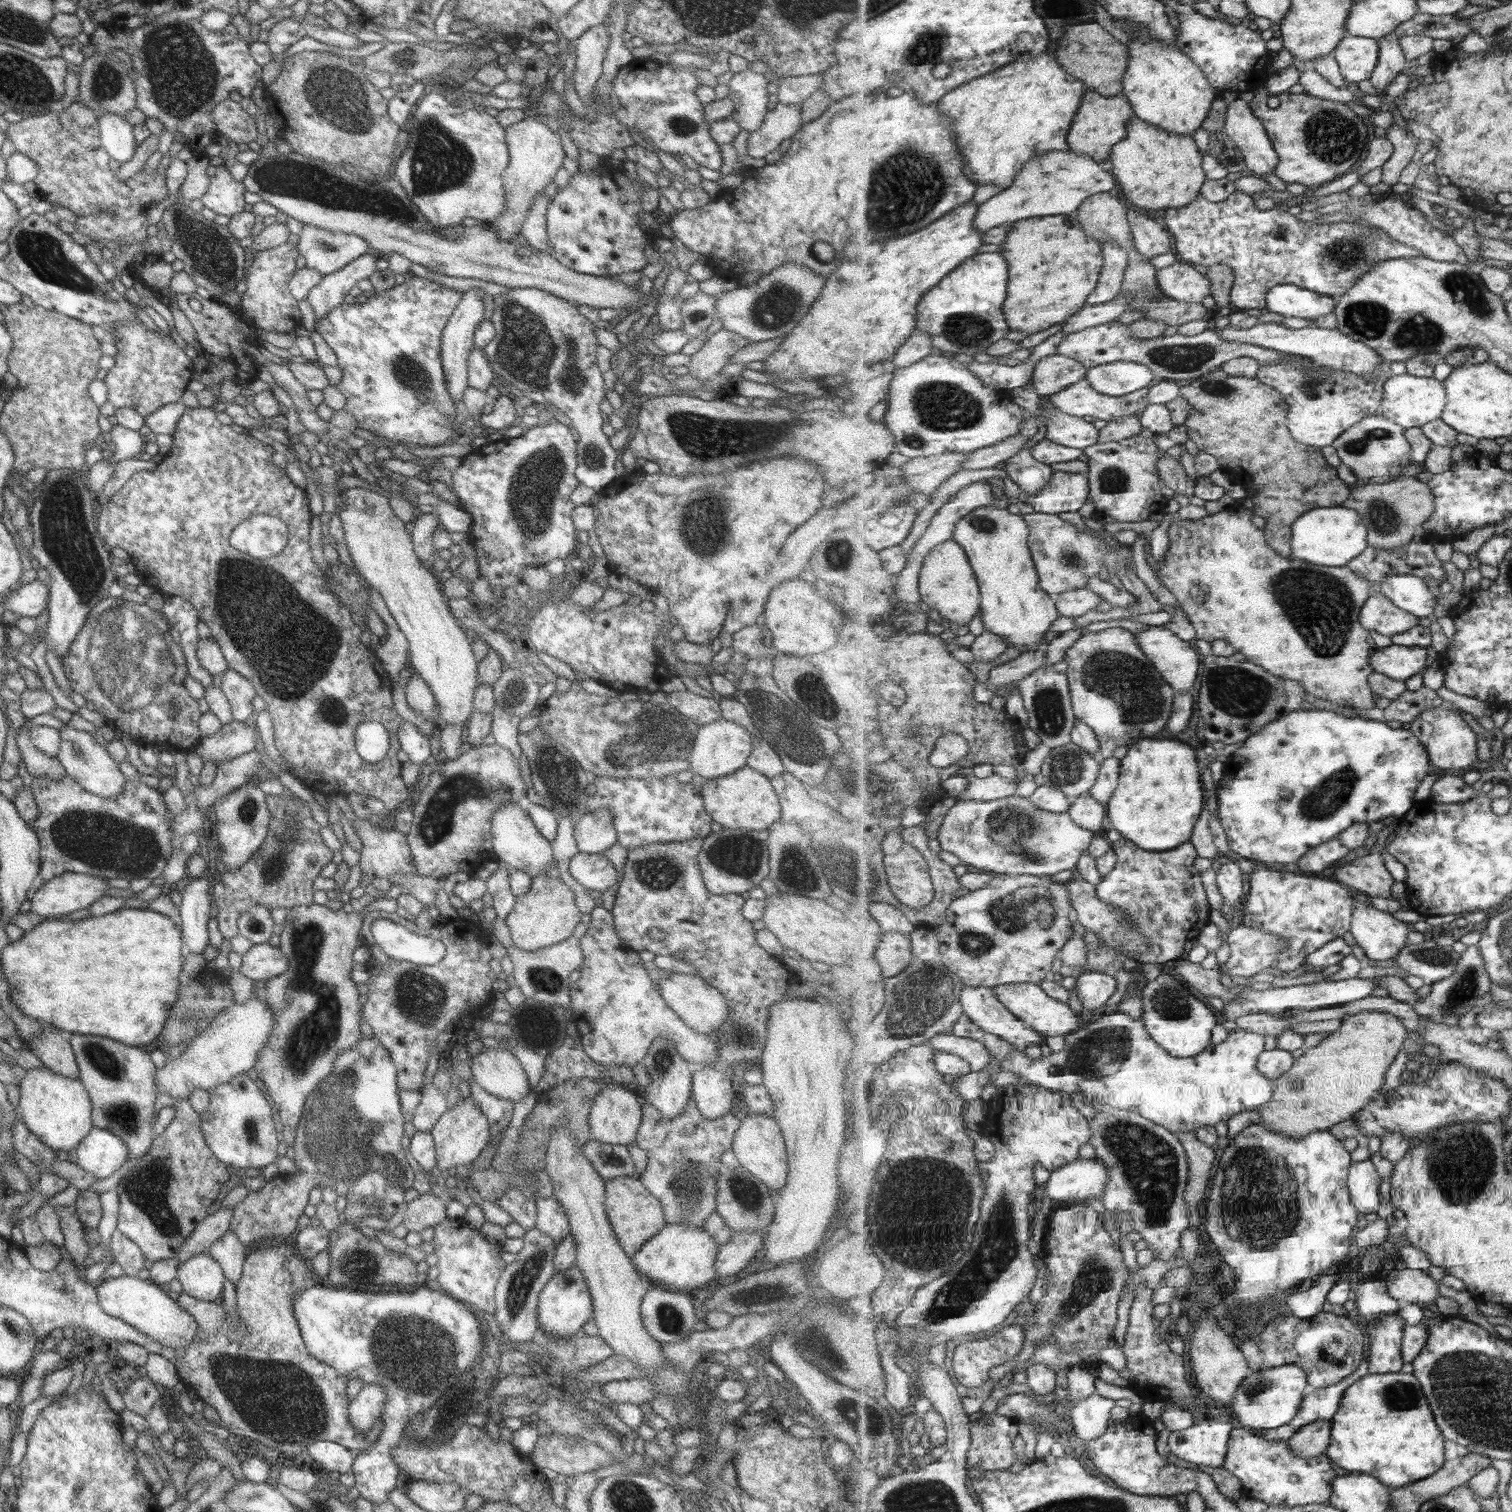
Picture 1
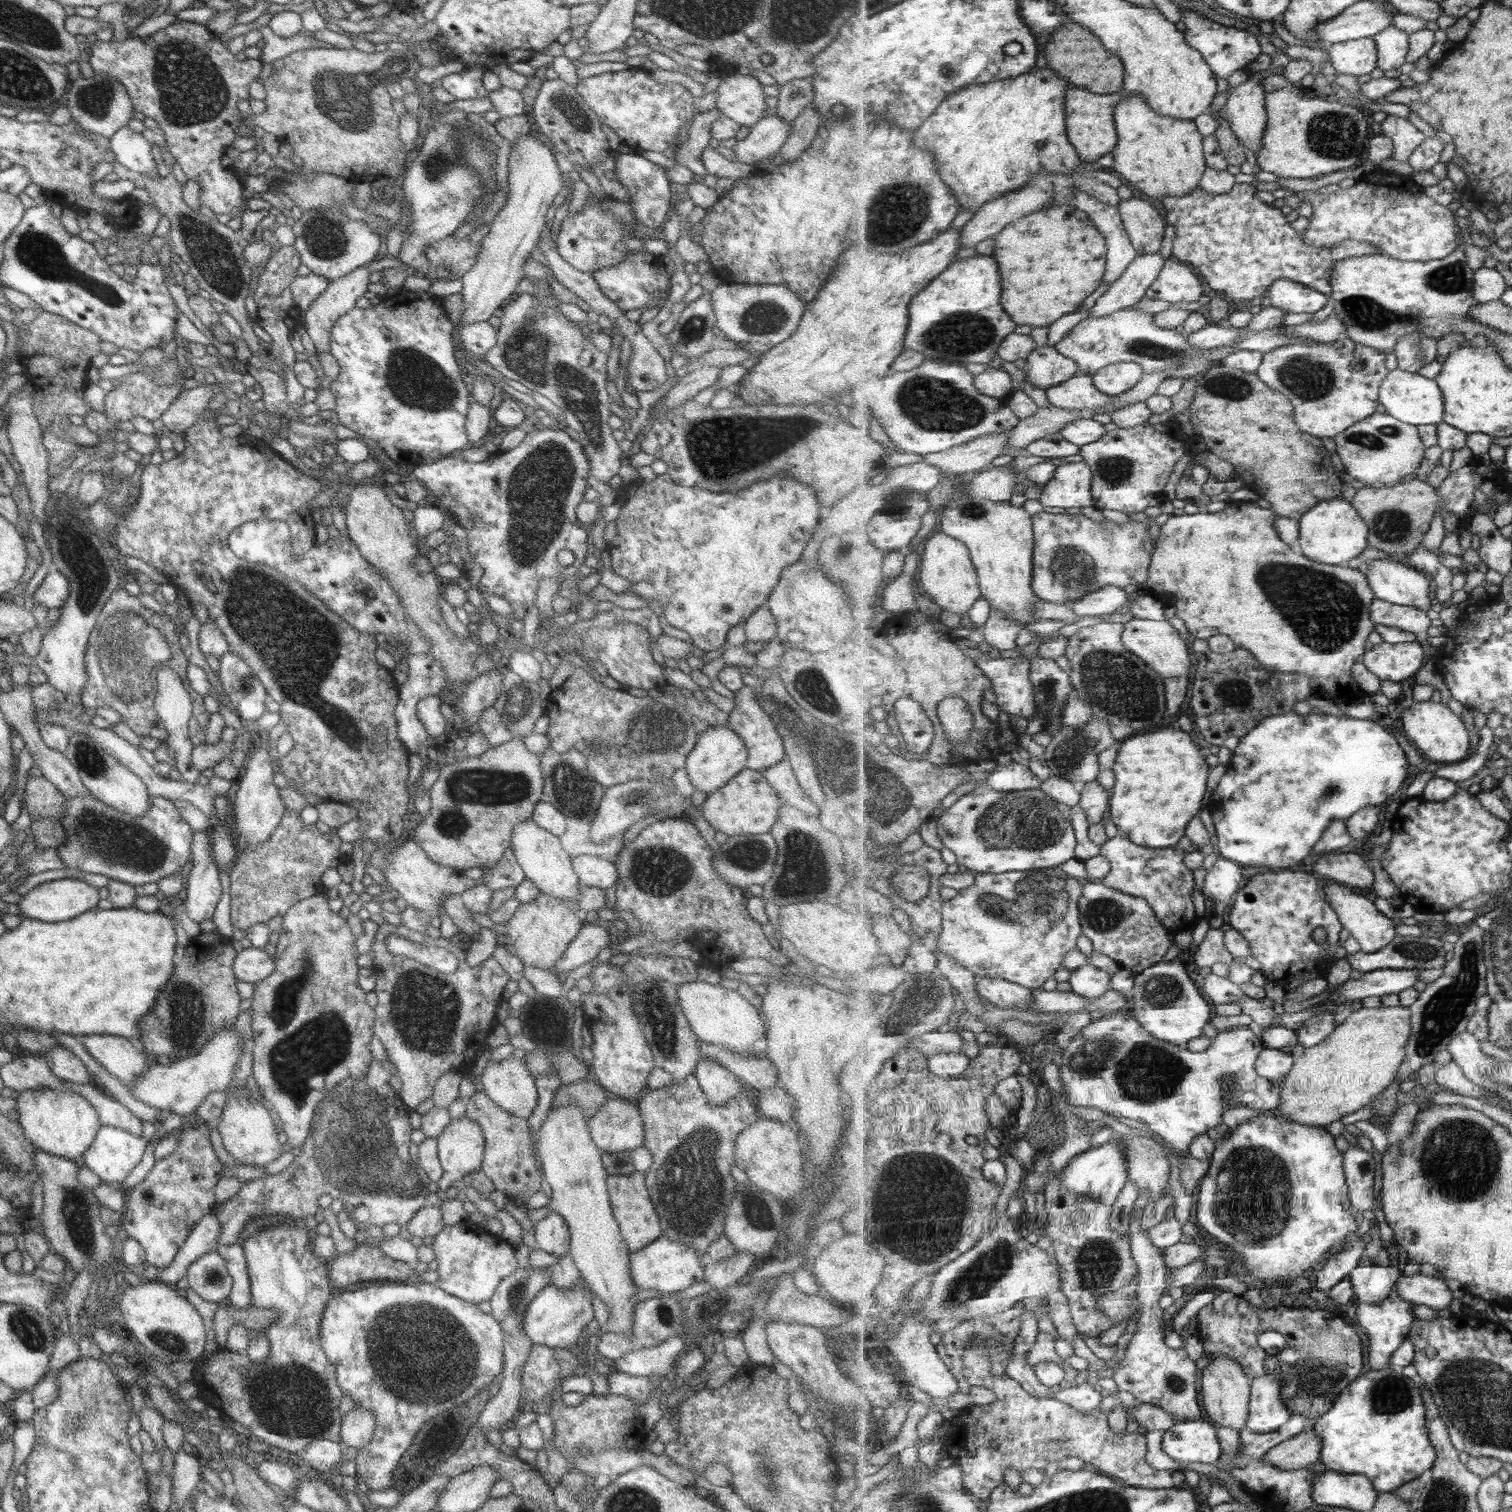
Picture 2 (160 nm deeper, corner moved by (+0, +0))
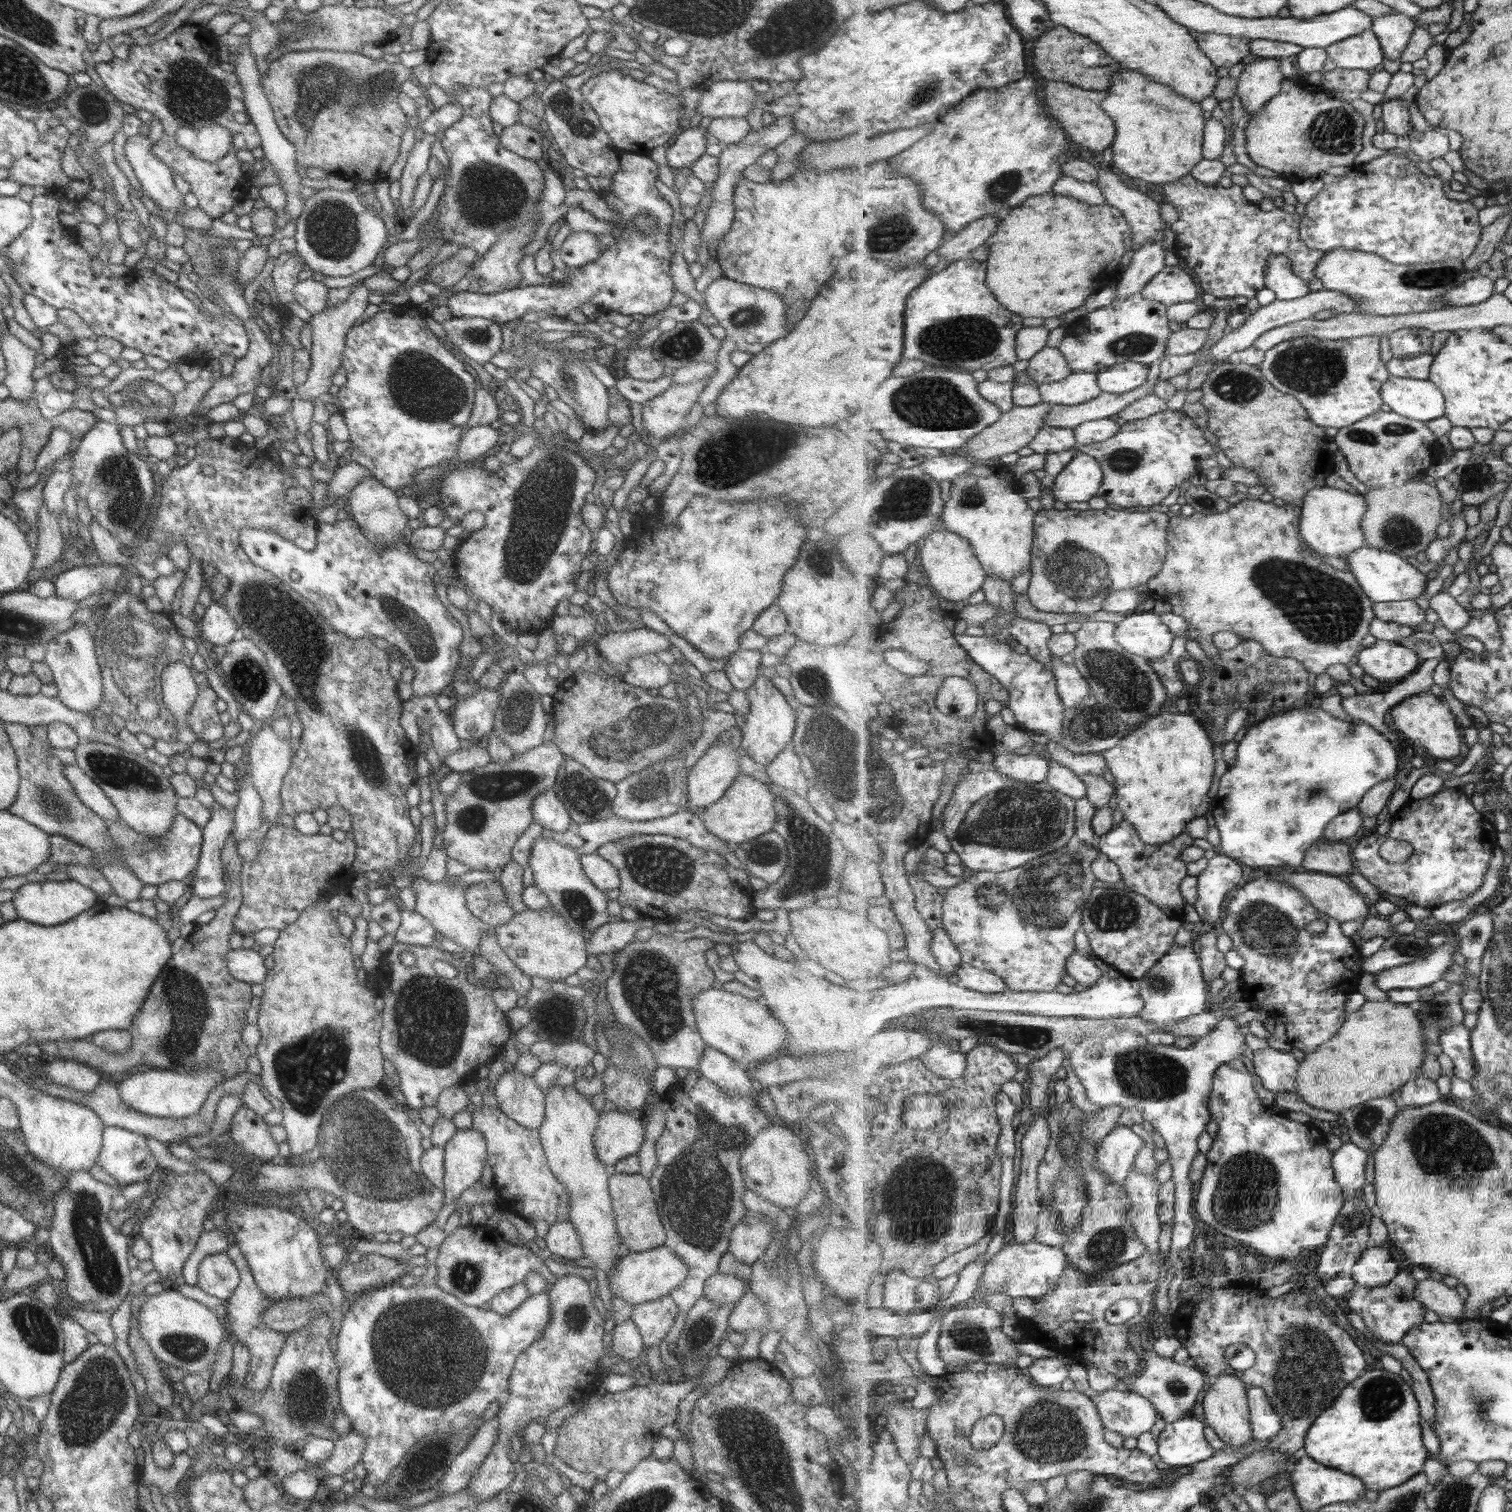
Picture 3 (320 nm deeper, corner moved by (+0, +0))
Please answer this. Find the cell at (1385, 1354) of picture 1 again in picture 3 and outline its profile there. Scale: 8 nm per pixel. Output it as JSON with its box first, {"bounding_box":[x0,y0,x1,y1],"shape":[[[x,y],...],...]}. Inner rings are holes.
{"bounding_box":[1343,1270,1426,1343],"shape":[[[1401,1270],[1393,1280],[1383,1286],[1357,1285],[1343,1302],[1347,1311],[1357,1312],[1369,1325],[1373,1334],[1388,1343],[1401,1343],[1407,1332],[1425,1322],[1426,1306],[1416,1298],[1418,1281],[1409,1270]]]}

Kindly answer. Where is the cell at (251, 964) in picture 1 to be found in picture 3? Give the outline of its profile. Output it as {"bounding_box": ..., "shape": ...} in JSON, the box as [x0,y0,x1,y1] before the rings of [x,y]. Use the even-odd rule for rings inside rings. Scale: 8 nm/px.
{"bounding_box":[224,949,267,985],"shape":[[[229,949],[224,956],[226,971],[231,978],[248,985],[260,984],[267,974],[263,958],[251,949]]]}

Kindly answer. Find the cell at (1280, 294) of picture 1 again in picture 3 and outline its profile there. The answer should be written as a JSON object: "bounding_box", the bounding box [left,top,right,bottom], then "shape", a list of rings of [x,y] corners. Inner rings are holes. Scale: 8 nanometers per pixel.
{"bounding_box":[1265,253,1311,300],"shape":[[[1273,253],[1269,257],[1265,281],[1266,287],[1274,291],[1279,300],[1297,300],[1311,292],[1308,282],[1293,272],[1289,257],[1281,253]]]}

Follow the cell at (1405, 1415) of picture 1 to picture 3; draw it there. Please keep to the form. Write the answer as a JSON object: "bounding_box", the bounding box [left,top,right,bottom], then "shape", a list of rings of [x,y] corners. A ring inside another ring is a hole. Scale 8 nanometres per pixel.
{"bounding_box":[1304,1369,1430,1490],"shape":[[[1371,1369],[1343,1389],[1337,1402],[1316,1418],[1304,1449],[1313,1460],[1360,1478],[1371,1490],[1395,1488],[1421,1473],[1430,1456],[1423,1445],[1421,1417],[1412,1386],[1399,1374]]]}

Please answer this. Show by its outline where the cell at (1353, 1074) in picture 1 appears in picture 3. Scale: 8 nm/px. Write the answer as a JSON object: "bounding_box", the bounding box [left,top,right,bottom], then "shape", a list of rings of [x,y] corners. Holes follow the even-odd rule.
{"bounding_box":[1297,999,1428,1115],"shape":[[[1386,999],[1380,1001],[1367,1001],[1358,1011],[1354,1011],[1346,1015],[1346,1021],[1343,1023],[1342,1029],[1330,1040],[1319,1046],[1315,1052],[1306,1053],[1301,1066],[1298,1068],[1298,1084],[1297,1094],[1303,1098],[1303,1102],[1309,1106],[1313,1106],[1315,1110],[1329,1110],[1329,1112],[1335,1112],[1338,1115],[1347,1112],[1351,1108],[1363,1105],[1365,1102],[1377,1099],[1385,1098],[1395,1090],[1401,1090],[1401,1088],[1407,1084],[1411,1079],[1422,1076],[1422,1066],[1424,1065],[1424,1059],[1428,1056],[1428,1046],[1426,1045],[1427,1037],[1422,1025],[1422,1018],[1418,1013],[1416,1005],[1391,1002]]]}

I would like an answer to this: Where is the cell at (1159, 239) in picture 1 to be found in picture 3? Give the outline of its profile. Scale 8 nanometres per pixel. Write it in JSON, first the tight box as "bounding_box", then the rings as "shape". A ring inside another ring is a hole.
{"bounding_box":[1097,165,1165,250],"shape":[[[1111,165],[1099,169],[1097,185],[1103,190],[1110,206],[1121,210],[1134,230],[1134,250],[1148,240],[1162,241],[1165,238],[1165,223],[1161,216],[1162,203],[1135,188],[1119,176]]]}

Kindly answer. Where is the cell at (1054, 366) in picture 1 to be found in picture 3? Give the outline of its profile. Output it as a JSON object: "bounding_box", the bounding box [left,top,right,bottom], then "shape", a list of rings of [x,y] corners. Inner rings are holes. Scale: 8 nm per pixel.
{"bounding_box":[1027,347,1074,384],"shape":[[[1045,347],[1028,360],[1027,374],[1039,384],[1059,382],[1074,370],[1057,347]]]}

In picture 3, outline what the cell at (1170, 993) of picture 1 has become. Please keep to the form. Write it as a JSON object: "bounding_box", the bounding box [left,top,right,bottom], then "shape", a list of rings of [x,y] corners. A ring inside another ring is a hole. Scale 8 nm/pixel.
{"bounding_box":[1140,942,1208,1027],"shape":[[[1189,942],[1185,946],[1174,947],[1146,974],[1141,981],[1140,995],[1146,1005],[1141,1014],[1145,1020],[1159,1027],[1174,1025],[1183,1019],[1201,1014],[1207,1010],[1208,982],[1202,971],[1202,960]]]}

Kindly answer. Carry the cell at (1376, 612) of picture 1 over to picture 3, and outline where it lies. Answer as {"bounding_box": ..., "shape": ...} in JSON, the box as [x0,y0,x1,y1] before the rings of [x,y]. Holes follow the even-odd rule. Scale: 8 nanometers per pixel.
{"bounding_box":[1374,600,1425,627],"shape":[[[1413,600],[1374,603],[1376,618],[1401,626],[1416,627],[1425,622],[1425,610]]]}

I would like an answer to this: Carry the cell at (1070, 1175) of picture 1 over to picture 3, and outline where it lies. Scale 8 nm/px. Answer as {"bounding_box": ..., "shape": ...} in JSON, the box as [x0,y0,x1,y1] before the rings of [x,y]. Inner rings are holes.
{"bounding_box":[1095,1126,1145,1186],"shape":[[[1117,1126],[1100,1142],[1095,1168],[1101,1170],[1114,1183],[1126,1186],[1126,1178],[1145,1144],[1145,1138],[1141,1138],[1129,1126]]]}

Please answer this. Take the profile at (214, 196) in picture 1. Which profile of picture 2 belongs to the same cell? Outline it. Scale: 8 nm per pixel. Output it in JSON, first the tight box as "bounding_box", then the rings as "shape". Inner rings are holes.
{"bounding_box":[88,20,261,215],"shape":[[[176,20],[167,27],[146,37],[129,36],[121,42],[95,40],[88,56],[91,70],[97,74],[112,76],[123,86],[135,111],[152,118],[165,137],[165,150],[179,165],[187,181],[199,185],[199,207],[207,208],[214,215],[244,213],[246,211],[242,182],[230,169],[219,164],[223,154],[234,140],[251,137],[251,130],[243,126],[237,100],[248,100],[248,86],[253,82],[261,69],[261,60],[247,59],[239,61],[221,45],[219,36],[207,30],[205,26],[197,27],[184,20]]]}

